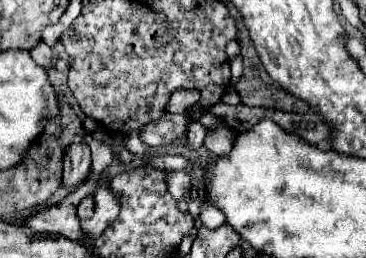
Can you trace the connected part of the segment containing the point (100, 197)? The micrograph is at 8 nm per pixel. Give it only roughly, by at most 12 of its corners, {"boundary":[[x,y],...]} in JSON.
{"boundary":[[101,186],[95,194],[95,214],[81,222],[81,232],[103,234],[119,214],[119,200]]}

